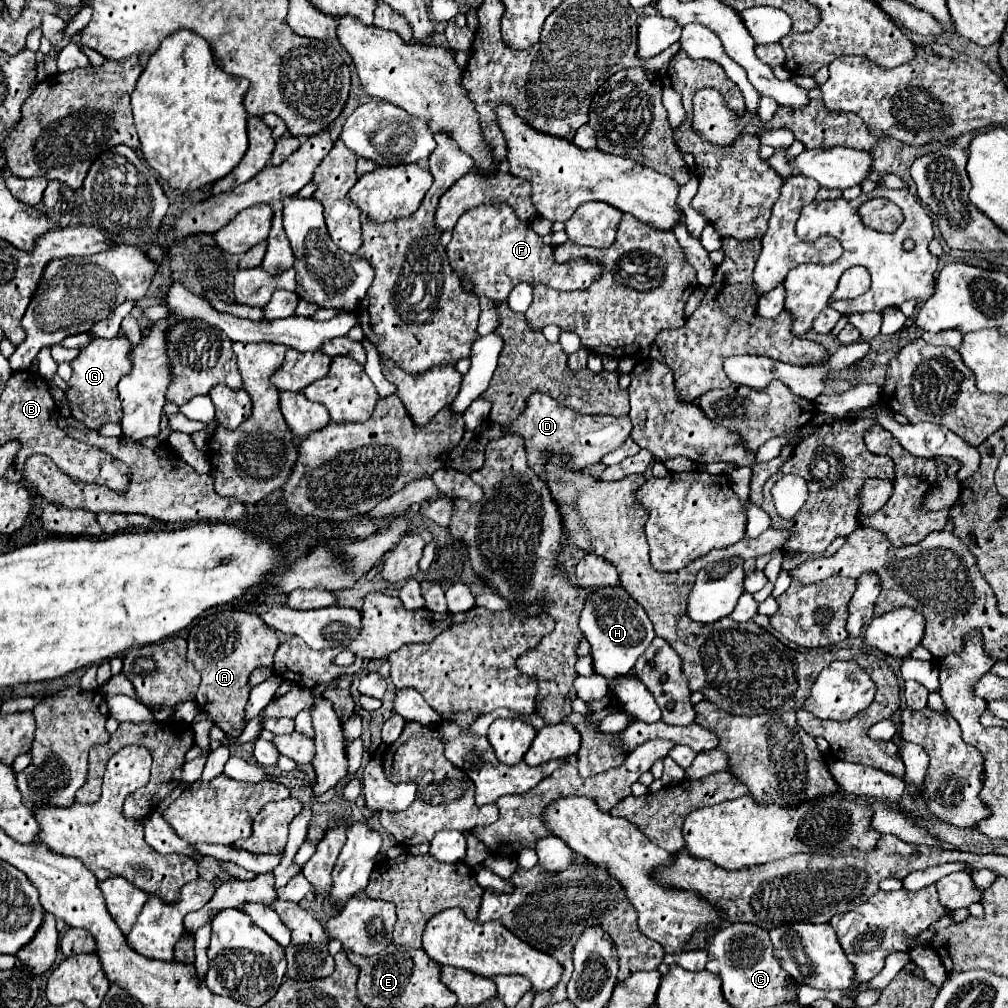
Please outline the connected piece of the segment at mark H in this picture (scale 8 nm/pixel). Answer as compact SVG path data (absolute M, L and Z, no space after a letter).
M598 587L594 589L580 611L580 629L590 643L590 655L594 673L604 679L628 675L636 659L648 649L656 637L646 611L622 589L622 587Z

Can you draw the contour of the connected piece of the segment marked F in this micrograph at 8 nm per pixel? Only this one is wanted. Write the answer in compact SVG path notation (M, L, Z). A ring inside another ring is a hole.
M506 203L480 205L466 211L452 233L454 237L446 247L450 267L458 273L460 281L470 283L474 295L488 297L494 303L502 303L518 283L544 283L560 291L584 291L602 277L600 261L572 259L564 265L556 263L552 247L542 243L530 223L520 223Z

